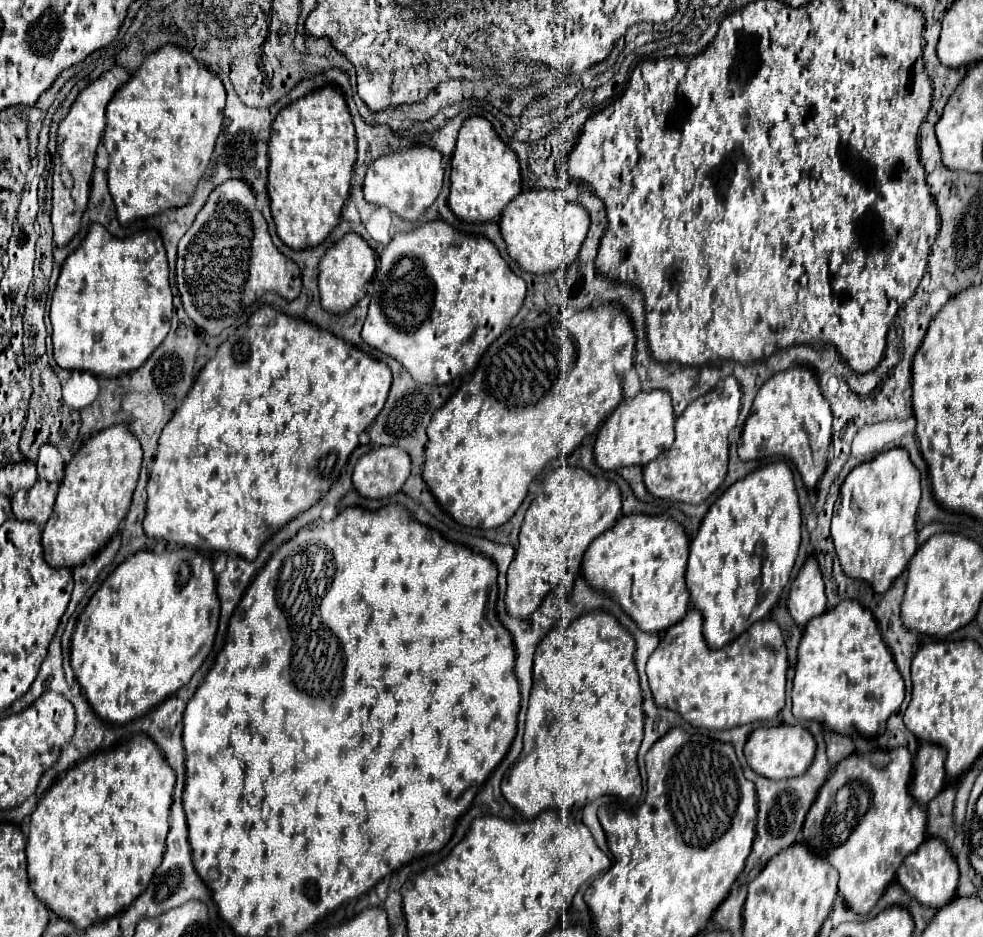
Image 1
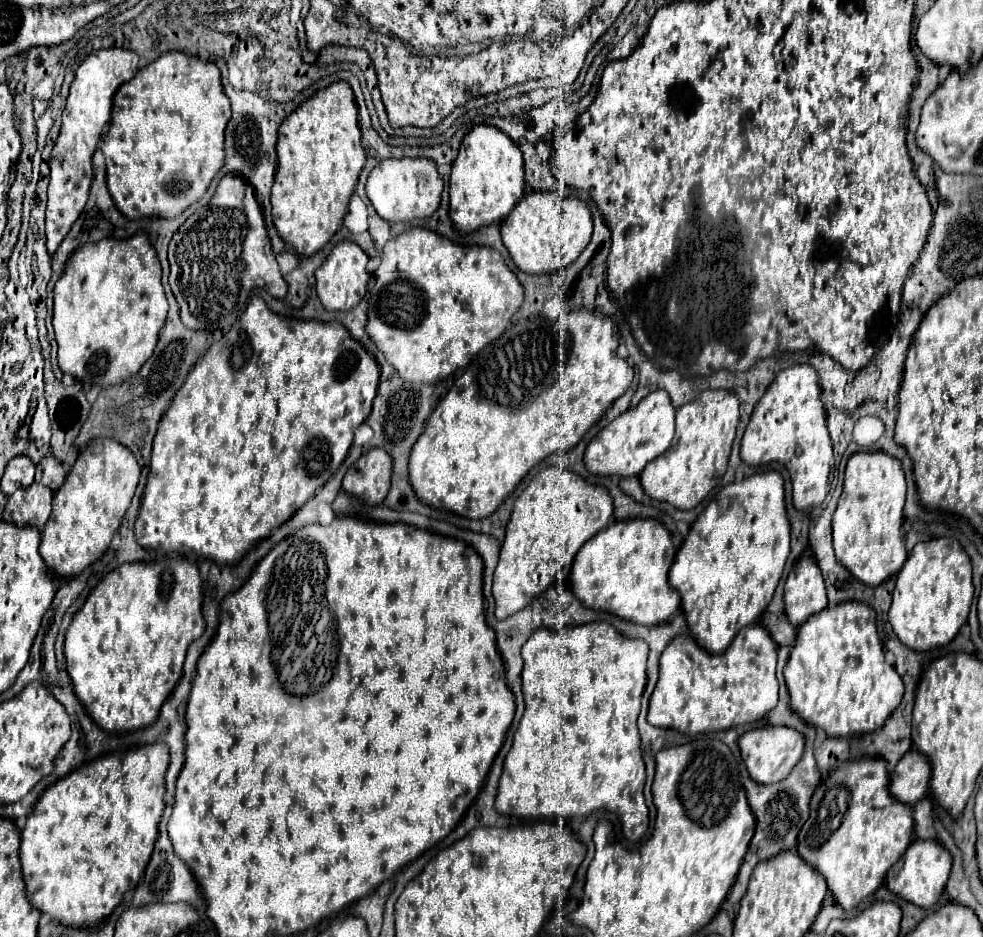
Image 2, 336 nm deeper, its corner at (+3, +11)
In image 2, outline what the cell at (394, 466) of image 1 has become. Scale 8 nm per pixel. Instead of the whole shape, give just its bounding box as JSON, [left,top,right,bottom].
[343,448,393,506]

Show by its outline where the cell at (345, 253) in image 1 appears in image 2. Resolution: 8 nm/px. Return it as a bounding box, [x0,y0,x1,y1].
[315,240,369,312]

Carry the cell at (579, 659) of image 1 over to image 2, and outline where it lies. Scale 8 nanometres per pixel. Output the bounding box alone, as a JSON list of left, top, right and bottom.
[495,622,649,842]

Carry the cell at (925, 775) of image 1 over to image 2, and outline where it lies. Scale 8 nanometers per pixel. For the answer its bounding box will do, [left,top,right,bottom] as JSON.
[889,750,931,806]

